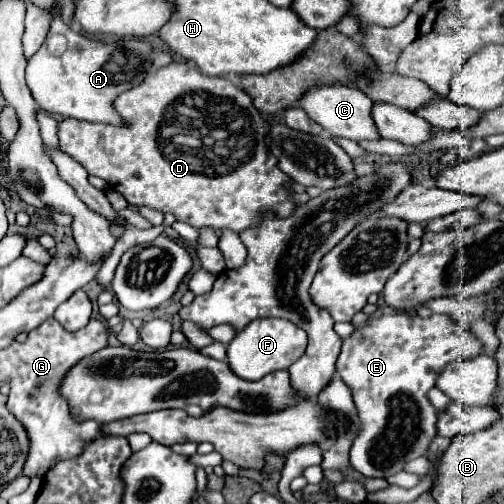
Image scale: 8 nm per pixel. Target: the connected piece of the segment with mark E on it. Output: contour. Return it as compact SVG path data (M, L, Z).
M396 312L396 314L388 314L388 316L370 316L370 318L364 322L364 326L354 328L354 334L342 342L342 352L340 352L338 362L336 362L336 374L352 388L354 406L356 406L358 416L360 416L360 428L358 428L358 434L356 434L356 438L354 438L354 442L352 442L352 448L350 448L350 464L352 464L352 468L358 470L358 472L362 472L362 474L368 476L368 478L388 478L388 476L400 472L406 462L410 462L410 460L414 460L414 458L418 458L418 456L424 456L426 450L428 450L428 444L430 444L432 438L436 436L436 408L428 402L426 392L436 384L438 374L442 372L442 368L444 368L448 362L454 362L454 360L458 360L458 358L472 358L472 356L480 354L480 350L482 350L482 342L480 342L474 334L470 334L470 332L464 330L460 324L456 324L456 320L452 320L452 318L448 318L448 316L442 316L442 314L432 314L430 318L420 318L420 316L416 316L416 314L404 314L404 312L402 312L402 314Z

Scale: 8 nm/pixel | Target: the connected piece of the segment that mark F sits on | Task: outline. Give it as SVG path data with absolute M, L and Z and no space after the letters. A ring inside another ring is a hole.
M260 318L252 320L244 330L240 330L228 344L228 364L230 370L244 380L260 380L270 372L286 370L294 364L306 350L306 332L282 318Z

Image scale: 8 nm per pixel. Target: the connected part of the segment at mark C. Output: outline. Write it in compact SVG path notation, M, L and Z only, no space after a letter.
M328 84L328 86L318 86L306 92L298 106L306 110L306 114L318 122L330 136L334 138L348 138L354 142L362 140L380 140L380 134L376 130L376 124L372 120L372 106L374 102L358 88L342 86L342 84Z

